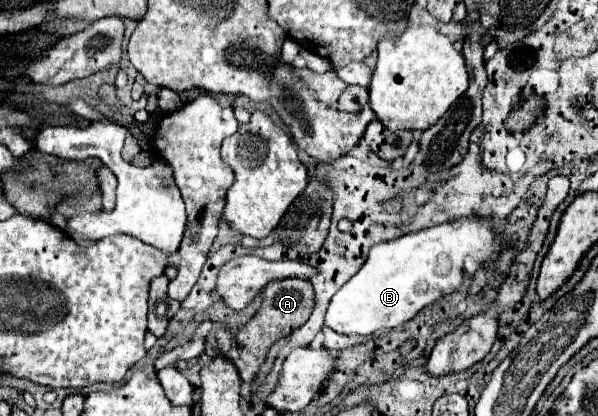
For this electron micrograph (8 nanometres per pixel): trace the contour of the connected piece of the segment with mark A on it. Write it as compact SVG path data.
M303 279L273 281L265 289L265 297L261 301L259 311L247 325L243 325L237 333L231 333L227 327L217 331L219 349L237 367L241 379L245 383L253 383L271 345L283 337L287 337L295 329L299 329L309 319L311 311L313 311L313 285L309 281L303 281Z

